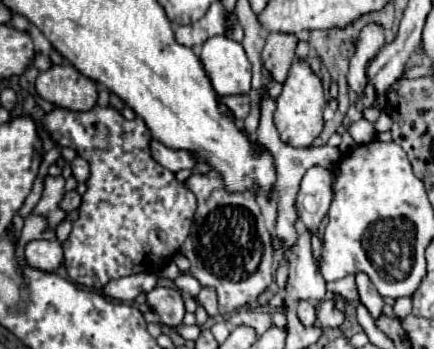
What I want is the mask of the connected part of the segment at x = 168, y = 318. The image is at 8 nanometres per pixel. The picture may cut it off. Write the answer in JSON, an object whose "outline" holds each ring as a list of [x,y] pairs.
{"outline":[[[154,287],[146,295],[148,307],[160,315],[162,323],[168,327],[178,327],[184,317],[184,301],[176,289]]]}

